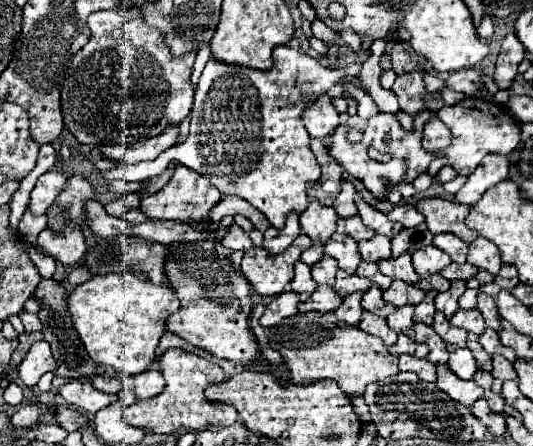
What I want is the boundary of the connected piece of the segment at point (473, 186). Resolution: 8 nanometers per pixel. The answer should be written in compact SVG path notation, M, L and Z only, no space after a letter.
M486 156L486 160L482 160L482 164L468 176L466 184L454 194L456 202L474 206L490 186L502 182L506 176L508 176L508 158Z

